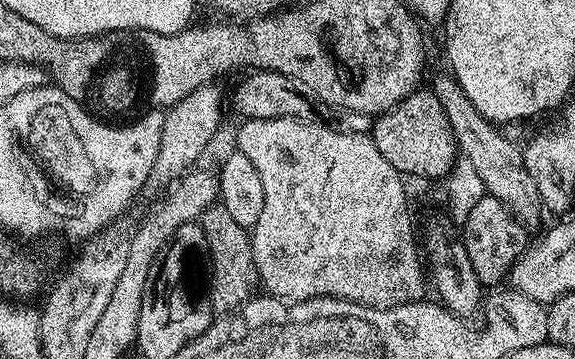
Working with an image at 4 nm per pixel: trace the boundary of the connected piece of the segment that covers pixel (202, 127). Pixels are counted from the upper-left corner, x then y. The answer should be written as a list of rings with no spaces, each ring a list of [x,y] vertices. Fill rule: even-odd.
[[[218,85],[196,88],[165,112],[166,120],[160,137],[160,153],[154,162],[157,178],[174,181],[179,178],[202,155],[202,150],[210,143],[210,138],[218,131],[222,119],[222,91]],[[187,166],[187,167],[186,167]],[[186,167],[186,168],[185,168]]]

